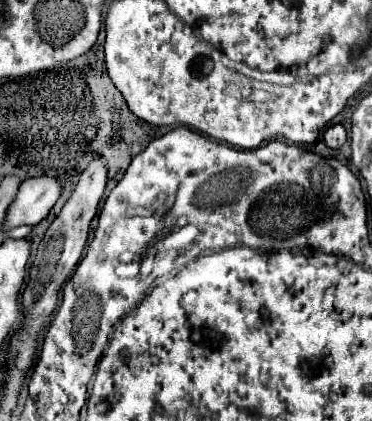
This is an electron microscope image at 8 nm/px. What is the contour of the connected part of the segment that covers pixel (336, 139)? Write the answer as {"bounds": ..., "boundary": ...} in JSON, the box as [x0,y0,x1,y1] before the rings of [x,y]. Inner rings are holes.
{"bounds":[324,124,346,148],"boundary":[[[332,124],[324,132],[324,142],[328,148],[340,148],[346,142],[346,128],[342,124]]]}

